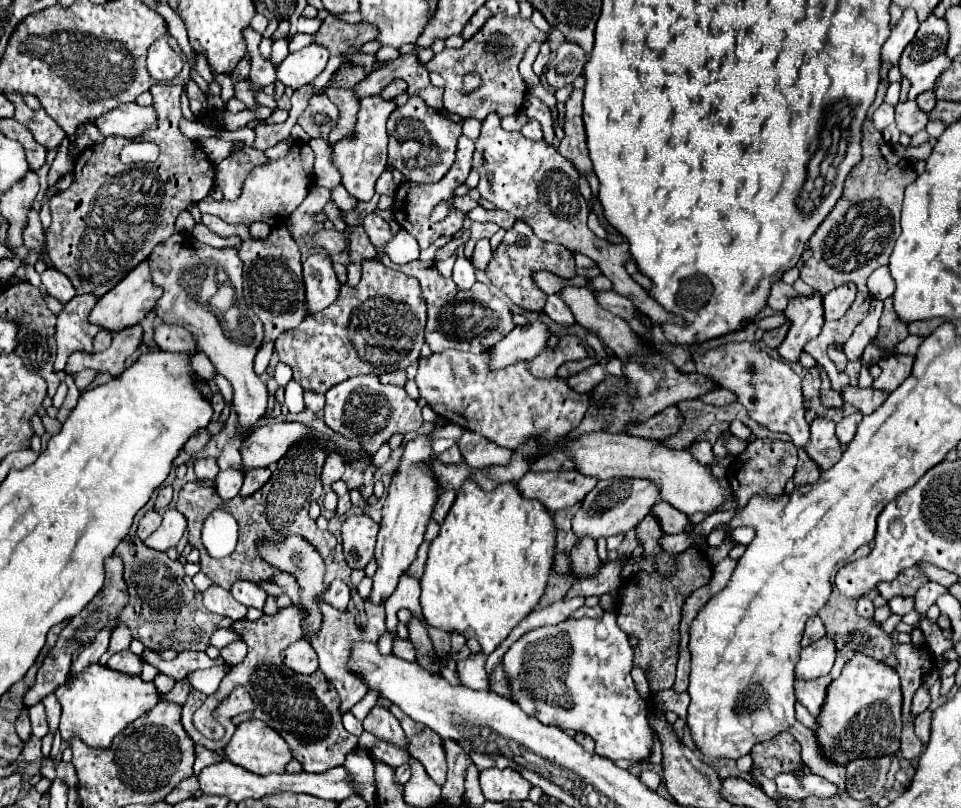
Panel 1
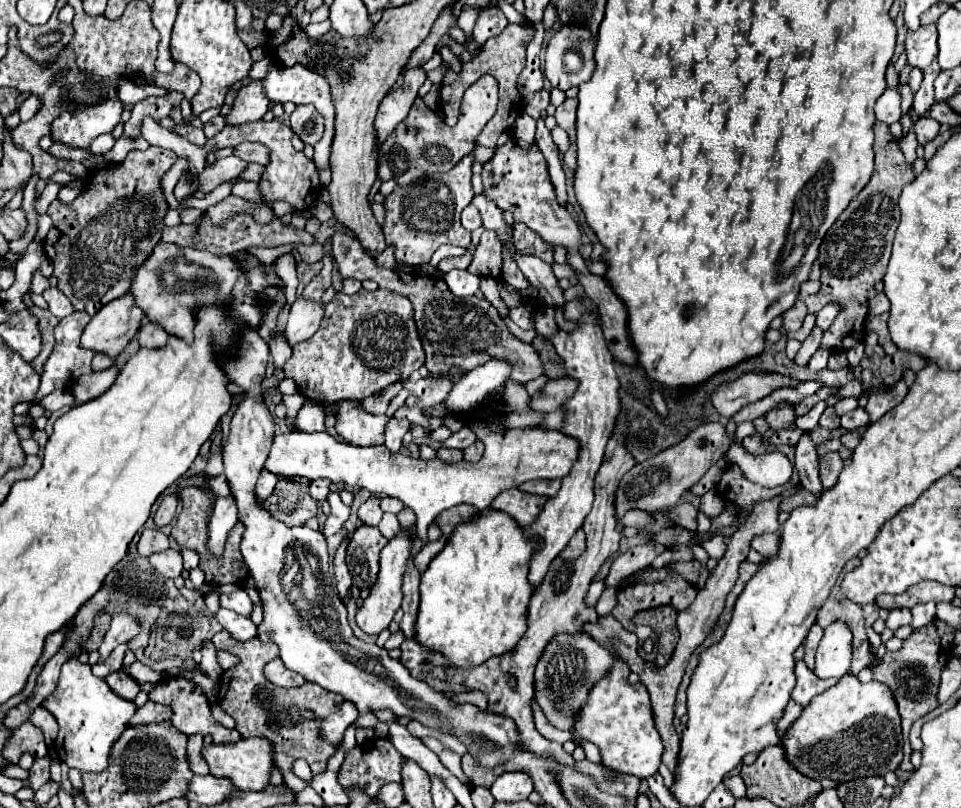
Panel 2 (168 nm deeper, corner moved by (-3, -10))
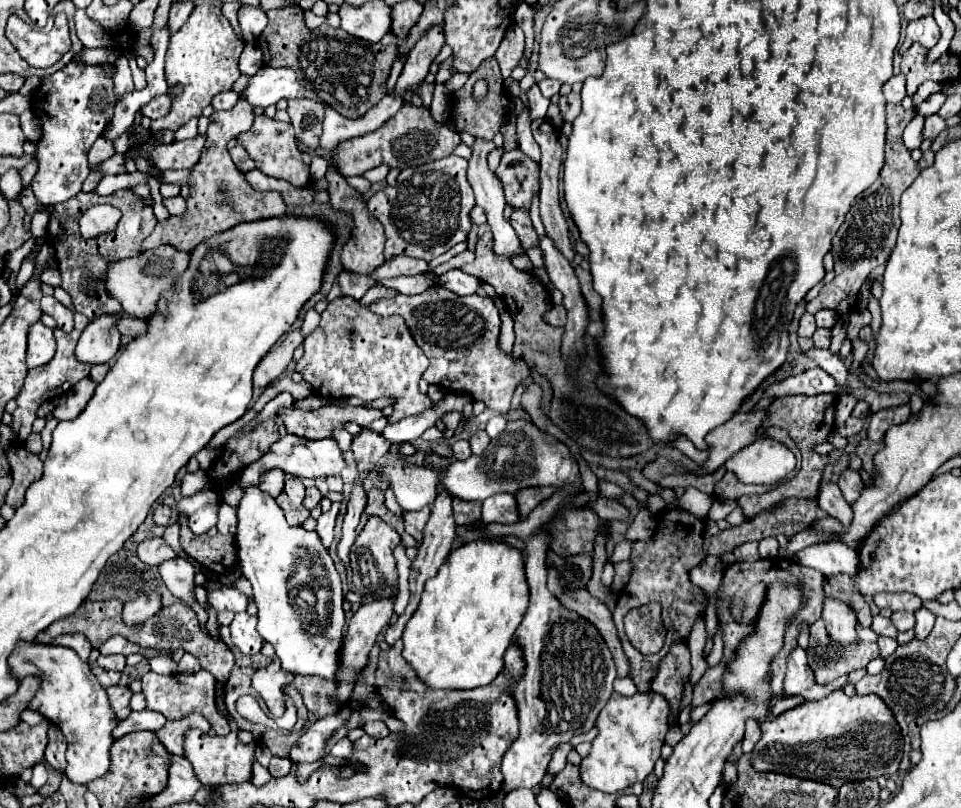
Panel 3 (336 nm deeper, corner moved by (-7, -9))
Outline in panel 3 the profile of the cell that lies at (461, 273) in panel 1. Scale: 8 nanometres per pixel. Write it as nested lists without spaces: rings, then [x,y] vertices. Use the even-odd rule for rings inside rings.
[[[452,269],[444,275],[440,275],[438,281],[440,281],[440,285],[444,285],[446,289],[450,289],[456,295],[472,295],[480,289],[478,279],[464,273],[464,271],[460,271],[460,269]]]

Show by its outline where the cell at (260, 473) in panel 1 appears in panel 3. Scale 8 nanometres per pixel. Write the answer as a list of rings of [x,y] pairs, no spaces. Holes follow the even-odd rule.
[[[282,469],[266,471],[266,473],[260,475],[260,483],[258,483],[258,487],[260,487],[264,493],[268,493],[268,495],[278,497],[278,493],[280,493],[282,487],[284,487],[284,477],[286,477],[286,475],[282,473]]]

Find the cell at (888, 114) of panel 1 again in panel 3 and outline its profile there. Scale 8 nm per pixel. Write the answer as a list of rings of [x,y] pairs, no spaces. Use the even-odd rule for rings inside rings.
[[[898,73],[886,81],[884,97],[888,103],[900,103],[906,97],[906,77],[902,73]]]

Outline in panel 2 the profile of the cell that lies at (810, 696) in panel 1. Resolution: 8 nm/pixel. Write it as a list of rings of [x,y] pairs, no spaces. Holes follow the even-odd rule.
[[[800,660],[800,662],[796,662],[796,688],[792,692],[792,700],[796,700],[800,706],[808,706],[814,696],[822,694],[824,690],[828,690],[836,682],[838,682],[836,678],[830,678],[830,680],[816,678],[808,670],[808,666]]]

